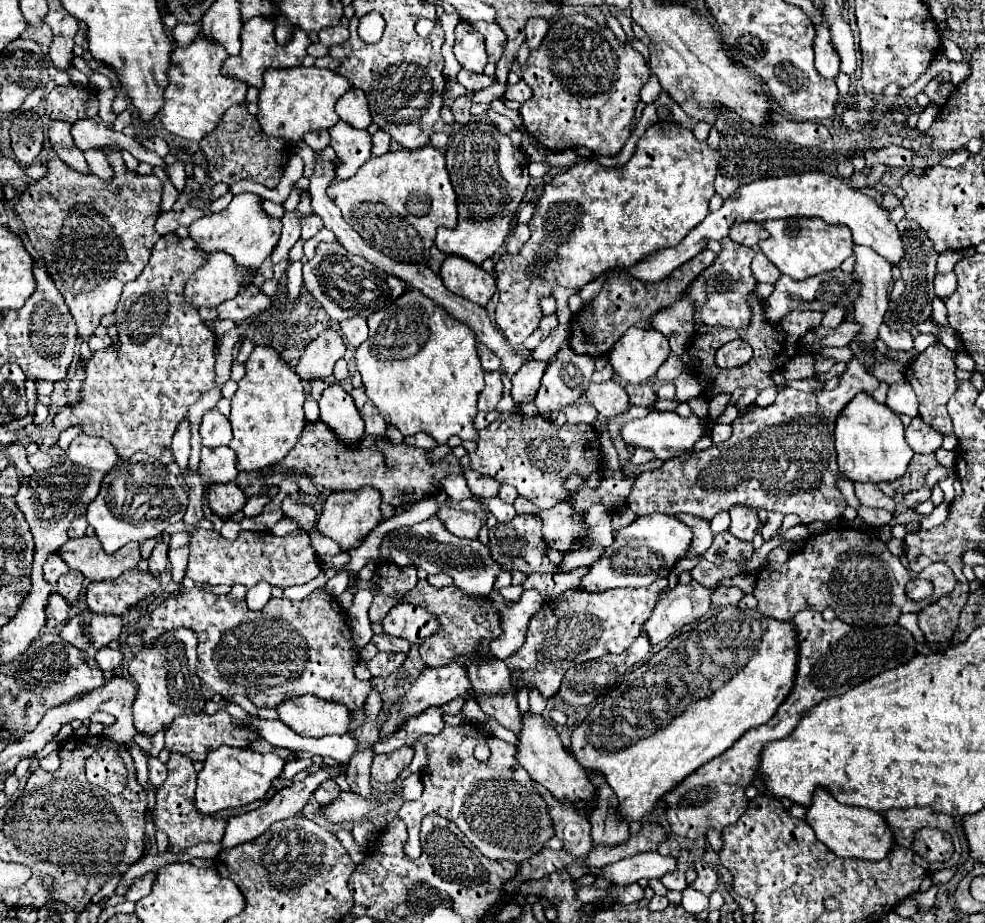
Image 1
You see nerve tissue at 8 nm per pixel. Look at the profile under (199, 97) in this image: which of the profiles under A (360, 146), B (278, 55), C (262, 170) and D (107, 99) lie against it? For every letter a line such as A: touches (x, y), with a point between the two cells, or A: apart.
A: apart
B: touches (232, 77)
C: touches (221, 120)
D: apart

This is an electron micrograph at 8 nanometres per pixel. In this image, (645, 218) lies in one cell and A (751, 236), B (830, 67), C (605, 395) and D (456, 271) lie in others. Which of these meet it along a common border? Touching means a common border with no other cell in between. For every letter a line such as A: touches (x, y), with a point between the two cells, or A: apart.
A: apart
B: apart
C: apart
D: touches (495, 282)

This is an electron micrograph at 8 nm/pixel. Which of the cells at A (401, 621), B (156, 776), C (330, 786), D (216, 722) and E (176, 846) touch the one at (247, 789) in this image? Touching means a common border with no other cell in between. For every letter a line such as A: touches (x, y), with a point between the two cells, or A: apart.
A: apart
B: apart
C: apart
D: touches (225, 745)
E: touches (193, 799)

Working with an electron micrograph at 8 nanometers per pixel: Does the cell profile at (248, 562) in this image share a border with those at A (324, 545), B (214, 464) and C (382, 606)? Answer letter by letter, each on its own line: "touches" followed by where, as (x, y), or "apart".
A: touches (310, 543)
B: apart
C: apart

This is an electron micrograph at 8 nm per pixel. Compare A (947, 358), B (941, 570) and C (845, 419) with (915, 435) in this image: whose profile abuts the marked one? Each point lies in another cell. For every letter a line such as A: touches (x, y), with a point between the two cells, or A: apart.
A: touches (930, 426)
B: apart
C: touches (907, 442)

